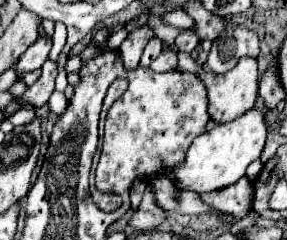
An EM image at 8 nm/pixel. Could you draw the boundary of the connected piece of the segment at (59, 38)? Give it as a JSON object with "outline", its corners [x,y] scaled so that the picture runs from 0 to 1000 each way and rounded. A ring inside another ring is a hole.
{"outline":[[[192,96],[192,138],[185,138],[185,204],[178,204],[178,246],[199,246],[199,229],[213,221],[213,204],[226,196],[226,104],[220,96]]]}

